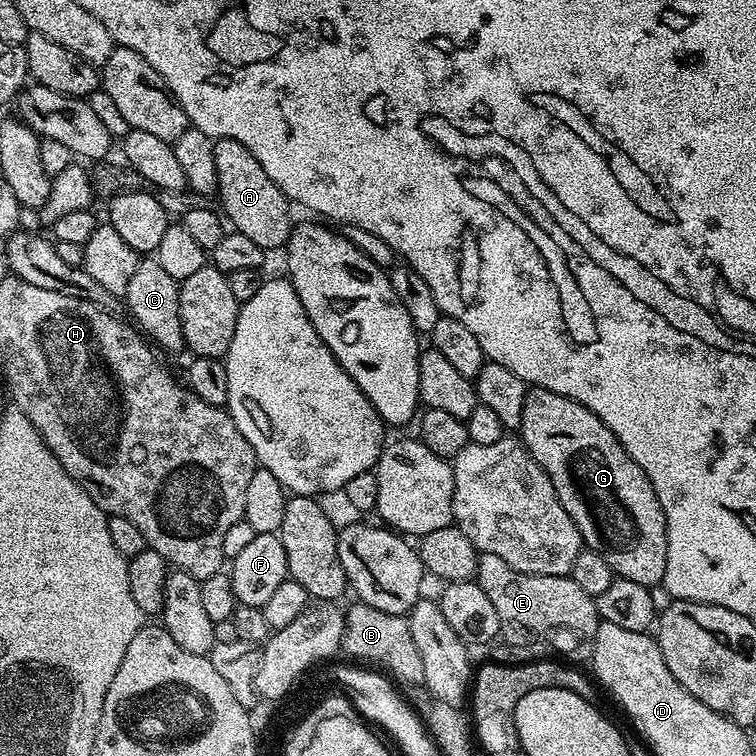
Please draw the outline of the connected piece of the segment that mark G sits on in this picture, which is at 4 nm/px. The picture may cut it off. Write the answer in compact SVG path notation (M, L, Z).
M529 387L524 393L522 406L522 422L518 429L519 439L528 453L546 470L550 482L554 486L554 494L558 494L558 502L562 502L562 510L570 514L574 526L578 526L580 536L584 540L584 548L592 548L606 562L610 562L613 573L621 580L638 582L642 586L655 589L663 585L668 561L668 527L666 514L658 502L658 494L654 492L654 484L626 454L622 442L586 406L566 398L562 394L554 394L554 390Z

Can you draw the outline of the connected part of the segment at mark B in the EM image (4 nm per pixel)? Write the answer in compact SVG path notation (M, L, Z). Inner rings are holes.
M356 602L344 613L343 655L353 656L353 661L369 660L373 669L391 678L397 685L424 683L424 667L418 655L418 646L414 646L414 638L410 634L410 626L404 616L386 614L386 610L378 610L363 602Z

